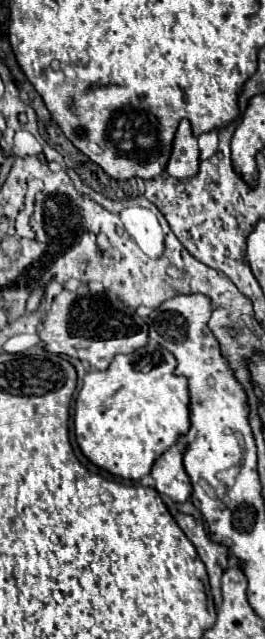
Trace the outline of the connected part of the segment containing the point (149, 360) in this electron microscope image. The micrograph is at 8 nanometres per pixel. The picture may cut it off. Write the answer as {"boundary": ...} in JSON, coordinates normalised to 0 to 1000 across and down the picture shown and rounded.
{"boundary":[[[577,532],[502,554],[434,557],[396,582],[328,582],[283,629],[283,685],[298,701],[351,726],[457,748],[525,751],[562,742],[600,714],[668,695],[713,667],[706,592],[660,585],[660,557]]]}

